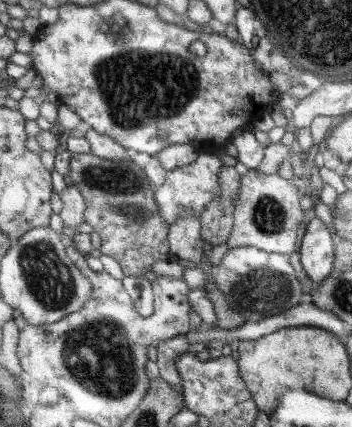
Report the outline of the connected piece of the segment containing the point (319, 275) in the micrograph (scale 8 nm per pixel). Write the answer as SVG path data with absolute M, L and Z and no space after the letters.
M315 217L307 226L302 248L301 264L315 285L318 285L331 274L335 262L335 244L330 230Z

